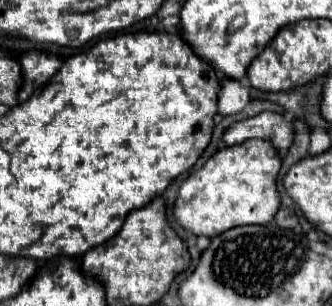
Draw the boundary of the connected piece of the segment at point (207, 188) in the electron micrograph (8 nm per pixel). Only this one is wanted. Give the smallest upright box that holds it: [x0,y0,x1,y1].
[174,138,282,236]

